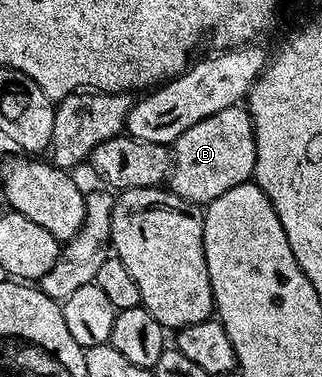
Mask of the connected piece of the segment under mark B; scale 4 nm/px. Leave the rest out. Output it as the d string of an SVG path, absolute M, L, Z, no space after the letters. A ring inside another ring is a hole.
M246 106L221 109L221 113L213 113L213 117L205 117L205 121L197 121L190 129L185 129L181 137L171 147L171 174L169 190L177 197L196 205L212 203L217 197L224 195L229 189L248 182L255 173L255 126Z

